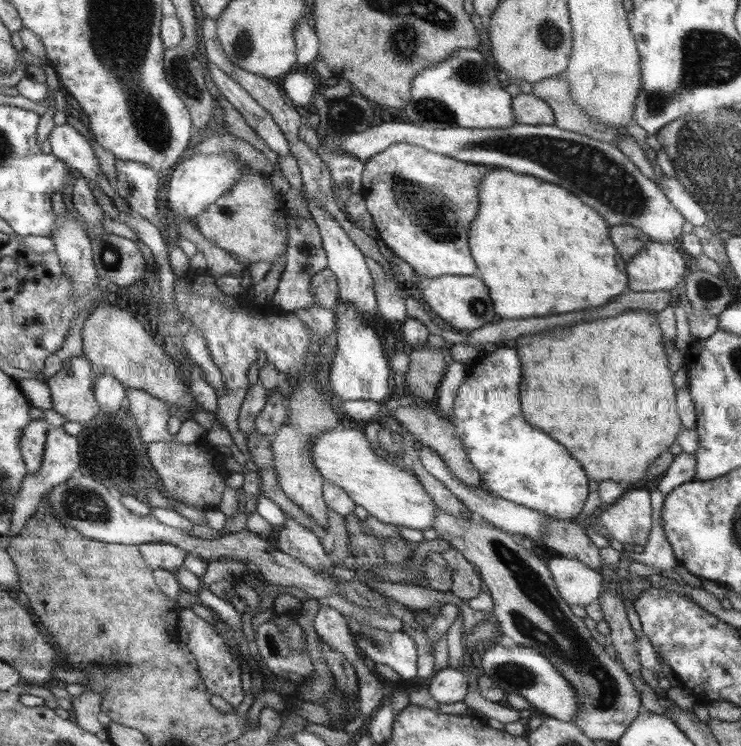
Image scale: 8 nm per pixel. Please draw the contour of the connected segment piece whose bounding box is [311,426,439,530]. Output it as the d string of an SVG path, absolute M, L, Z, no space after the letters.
M342 426L332 428L314 438L311 451L316 468L323 473L324 480L342 487L356 505L365 508L374 518L384 521L384 524L414 530L434 527L439 503L424 490L412 469L396 467L390 463L390 455L386 459L378 456L366 433Z

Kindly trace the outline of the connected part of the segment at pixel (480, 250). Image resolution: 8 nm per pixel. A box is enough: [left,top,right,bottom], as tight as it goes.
[472,168,630,318]

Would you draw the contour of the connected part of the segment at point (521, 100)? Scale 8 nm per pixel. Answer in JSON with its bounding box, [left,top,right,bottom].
[514,94,555,125]

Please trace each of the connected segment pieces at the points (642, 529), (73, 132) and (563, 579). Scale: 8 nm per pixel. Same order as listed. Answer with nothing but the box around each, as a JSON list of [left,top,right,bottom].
[[595,491,653,547],[48,123,100,185],[548,557,603,607]]

